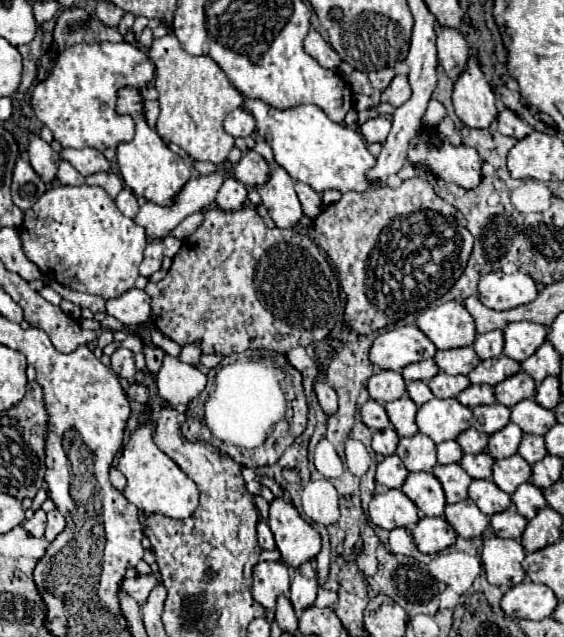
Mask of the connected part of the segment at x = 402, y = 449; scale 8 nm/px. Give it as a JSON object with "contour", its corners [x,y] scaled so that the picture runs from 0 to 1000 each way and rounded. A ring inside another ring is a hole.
{"contour":[[[736,681],[725,688],[711,688],[704,697],[704,716],[715,722],[725,741],[764,741],[775,728],[771,719],[771,694],[754,681]]]}

